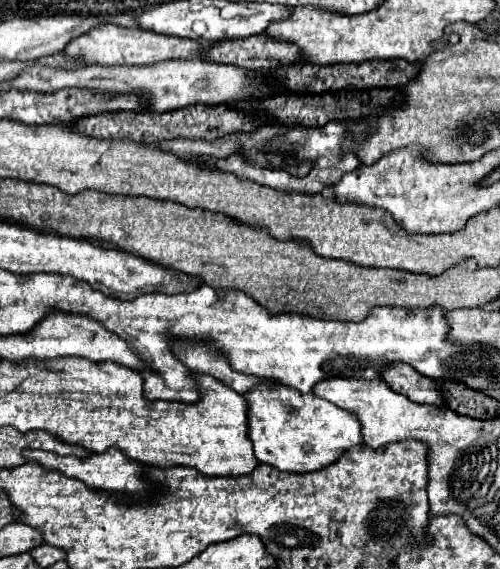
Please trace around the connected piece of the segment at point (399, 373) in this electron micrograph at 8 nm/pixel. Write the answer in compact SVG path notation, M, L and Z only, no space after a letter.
M390 364L380 372L380 376L394 392L406 396L412 402L442 406L442 396L434 380L414 372L410 364Z

